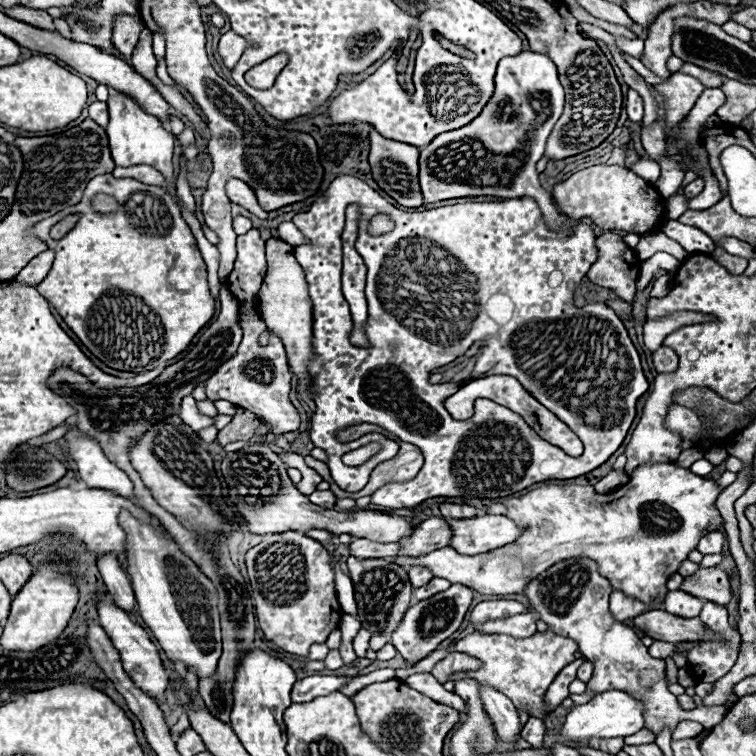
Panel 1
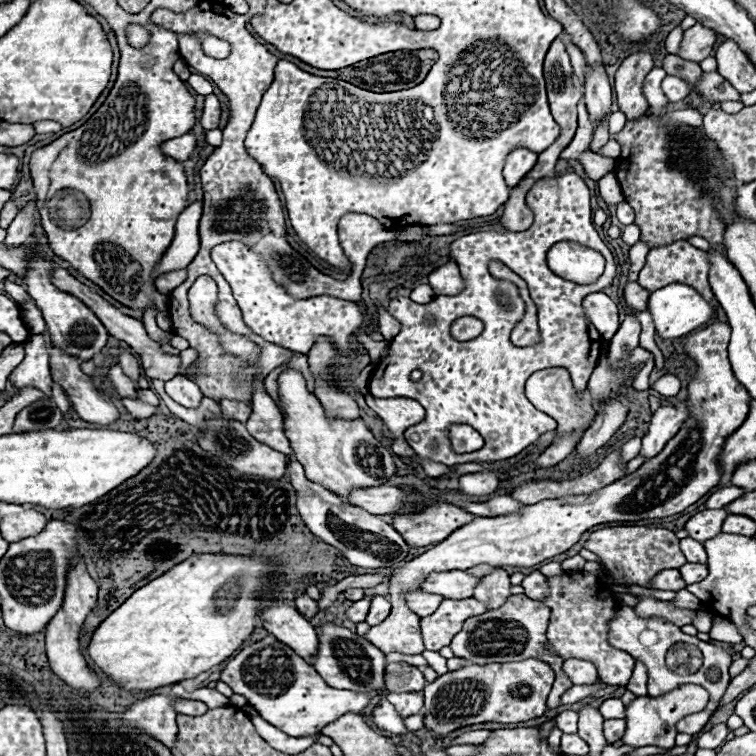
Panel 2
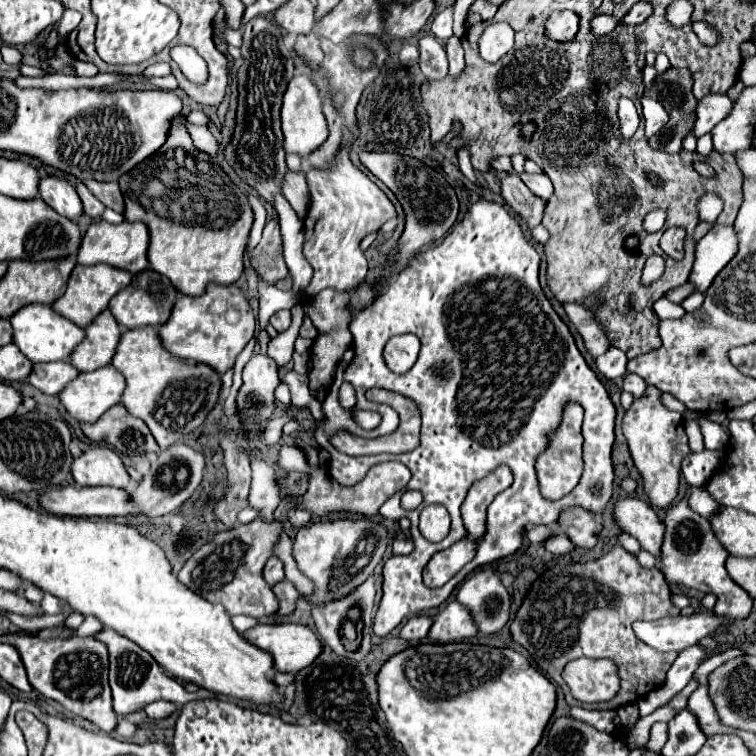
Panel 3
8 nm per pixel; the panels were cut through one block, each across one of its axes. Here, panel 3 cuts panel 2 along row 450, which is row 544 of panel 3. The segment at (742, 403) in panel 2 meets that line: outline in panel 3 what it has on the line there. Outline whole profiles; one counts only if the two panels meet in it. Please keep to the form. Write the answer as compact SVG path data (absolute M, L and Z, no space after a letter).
M684 497L676 505L666 510L666 516L662 522L666 526L666 534L662 540L662 550L660 550L658 560L662 562L662 574L664 574L666 582L696 588L700 592L716 594L718 602L716 602L714 610L718 616L728 616L732 620L744 620L752 610L752 598L746 594L746 590L742 590L728 576L728 572L724 568L728 552L716 540L716 536L710 528L710 520L692 512L688 508L687 498Z

